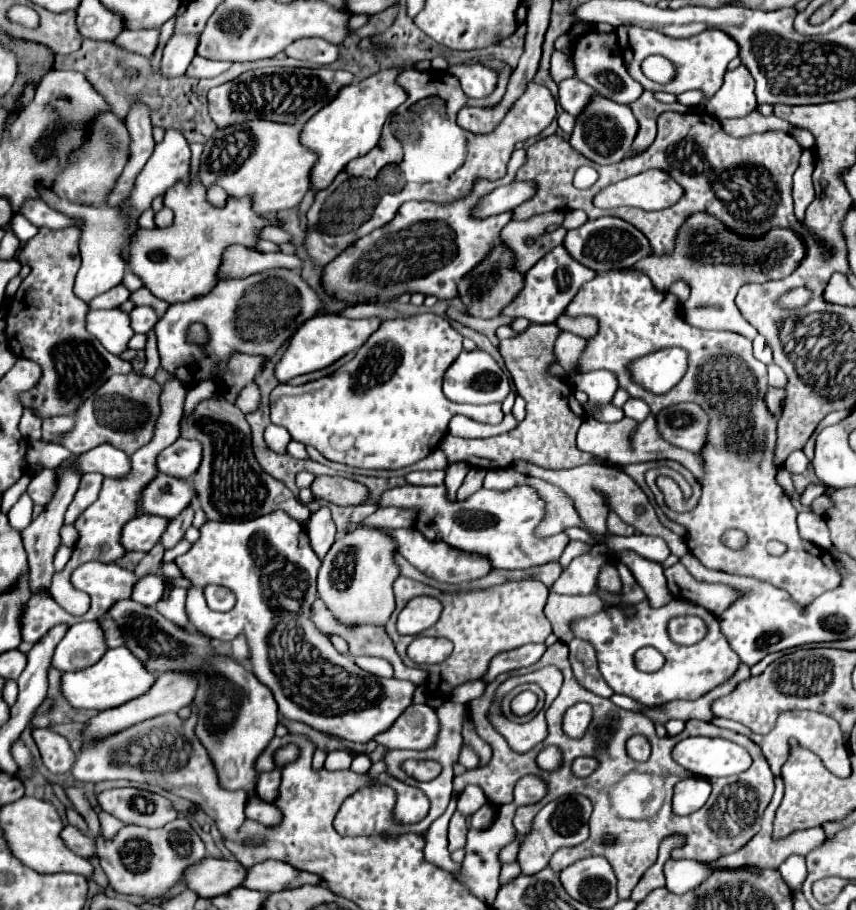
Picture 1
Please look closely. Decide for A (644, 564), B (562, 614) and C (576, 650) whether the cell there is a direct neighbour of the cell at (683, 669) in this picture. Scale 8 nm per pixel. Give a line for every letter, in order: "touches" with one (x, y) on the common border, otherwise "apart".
A: touches (657, 607)
B: touches (583, 618)
C: touches (597, 662)

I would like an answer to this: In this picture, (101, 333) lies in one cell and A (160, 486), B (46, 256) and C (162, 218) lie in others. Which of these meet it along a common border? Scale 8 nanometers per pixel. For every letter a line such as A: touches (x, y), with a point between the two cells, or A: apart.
A: apart
B: touches (97, 338)
C: apart

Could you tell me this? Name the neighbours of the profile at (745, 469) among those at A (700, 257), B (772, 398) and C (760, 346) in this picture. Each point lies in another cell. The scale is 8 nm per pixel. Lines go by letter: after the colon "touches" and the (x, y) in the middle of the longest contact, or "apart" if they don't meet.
A: touches (715, 330)
B: touches (765, 404)
C: touches (756, 357)

